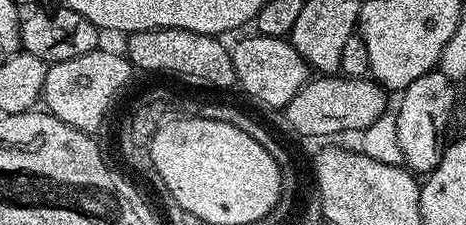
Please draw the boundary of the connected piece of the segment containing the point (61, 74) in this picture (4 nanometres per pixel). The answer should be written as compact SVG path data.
M98 47L86 55L78 55L78 59L66 59L49 64L46 71L45 87L42 96L42 105L47 112L54 114L62 123L66 123L75 129L81 129L83 133L92 135L96 128L104 121L108 108L116 101L116 96L128 85L128 80L134 74L134 66L123 52L111 53L105 47Z

